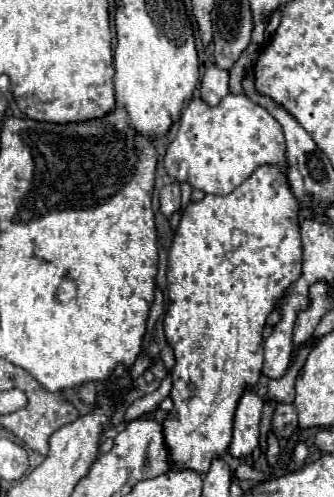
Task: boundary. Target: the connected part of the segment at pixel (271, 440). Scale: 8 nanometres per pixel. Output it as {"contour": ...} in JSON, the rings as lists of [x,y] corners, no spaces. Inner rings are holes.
{"contour":[[[268,435],[268,451],[266,451],[266,459],[268,459],[268,465],[270,467],[274,467],[276,463],[278,463],[278,439],[276,439],[276,435]]]}

